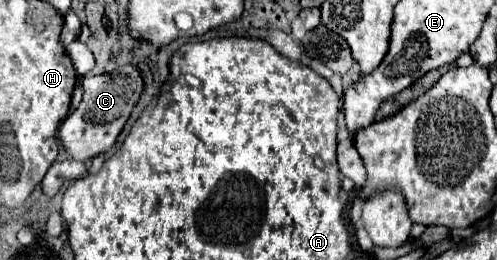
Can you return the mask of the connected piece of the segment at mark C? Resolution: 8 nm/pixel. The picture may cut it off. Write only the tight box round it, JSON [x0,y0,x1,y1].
[59,65,143,161]

